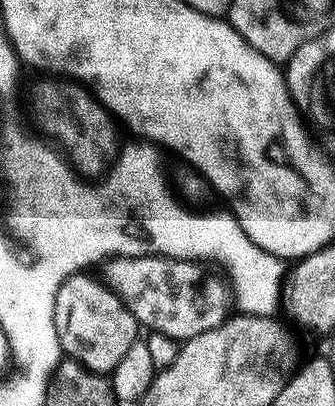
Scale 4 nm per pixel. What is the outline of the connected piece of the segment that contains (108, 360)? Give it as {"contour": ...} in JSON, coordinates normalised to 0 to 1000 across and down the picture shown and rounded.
{"contour":[[[218,677],[200,682],[173,707],[161,746],[161,805],[173,815],[182,862],[212,887],[248,899],[263,914],[322,924],[355,889],[376,877],[376,865],[412,837],[412,793],[400,776],[328,717],[307,690],[275,682]]]}

